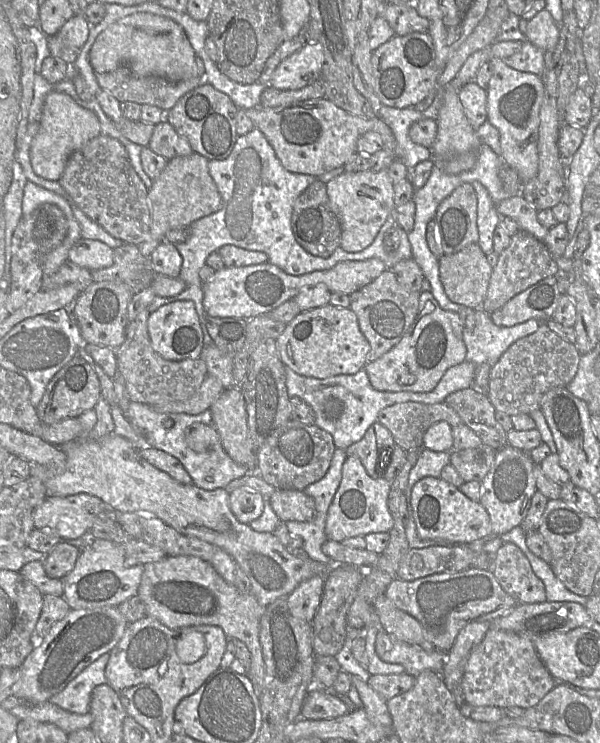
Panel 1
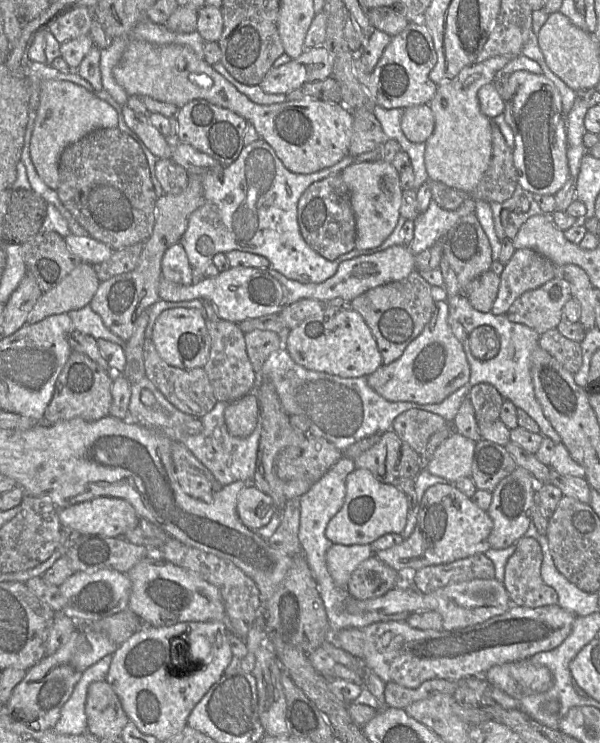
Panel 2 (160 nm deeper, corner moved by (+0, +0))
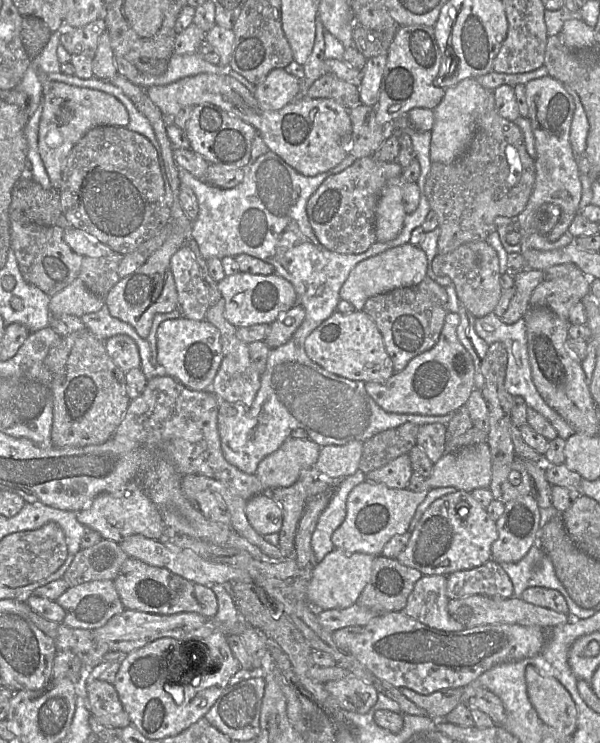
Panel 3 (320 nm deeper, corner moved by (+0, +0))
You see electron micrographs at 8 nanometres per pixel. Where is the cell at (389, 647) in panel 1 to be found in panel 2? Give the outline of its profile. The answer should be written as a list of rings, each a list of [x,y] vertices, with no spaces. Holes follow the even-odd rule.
[[[511,605],[509,609],[485,622],[456,630],[419,630],[406,621],[382,621],[362,629],[364,633],[363,664],[385,683],[394,682],[406,688],[417,688],[432,679],[458,681],[467,677],[482,676],[491,667],[529,659],[539,652],[552,650],[569,635],[575,618],[559,605],[527,608]]]

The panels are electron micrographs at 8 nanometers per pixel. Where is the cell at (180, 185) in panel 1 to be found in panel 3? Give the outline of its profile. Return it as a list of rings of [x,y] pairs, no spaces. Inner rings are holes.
[[[172,222],[172,232],[164,244],[136,271],[121,278],[104,298],[104,304],[111,316],[131,325],[143,339],[149,335],[155,315],[170,313],[178,308],[178,294],[170,260],[183,245],[181,229]]]

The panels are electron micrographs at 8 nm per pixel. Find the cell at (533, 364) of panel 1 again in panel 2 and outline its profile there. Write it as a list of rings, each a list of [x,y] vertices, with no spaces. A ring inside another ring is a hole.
[[[556,329],[540,334],[538,346],[573,375],[581,368],[583,357],[580,343],[566,338]]]

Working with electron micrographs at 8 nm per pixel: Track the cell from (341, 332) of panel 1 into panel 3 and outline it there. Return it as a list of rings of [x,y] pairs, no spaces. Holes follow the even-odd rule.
[[[363,311],[342,314],[333,312],[305,339],[307,356],[326,371],[337,376],[363,382],[384,382],[395,374],[389,357],[374,321]]]

